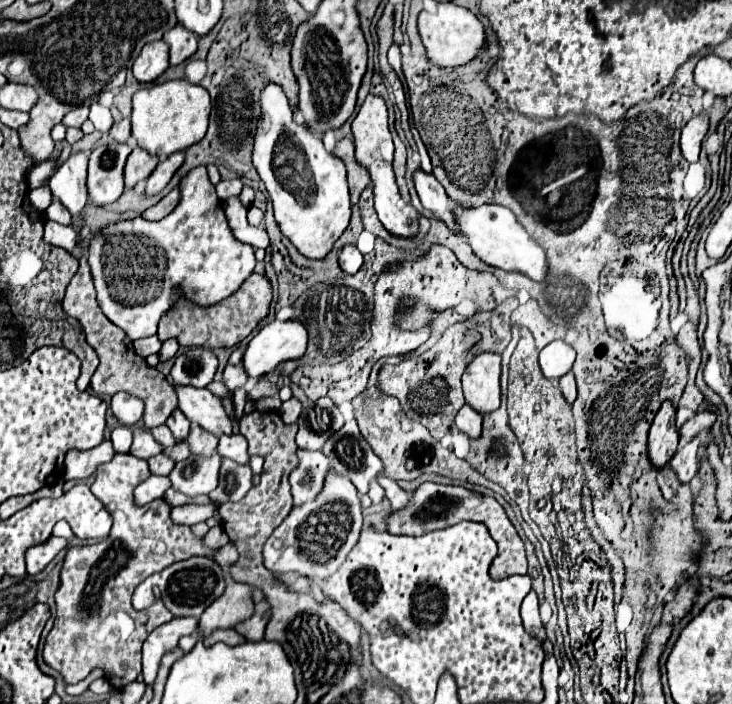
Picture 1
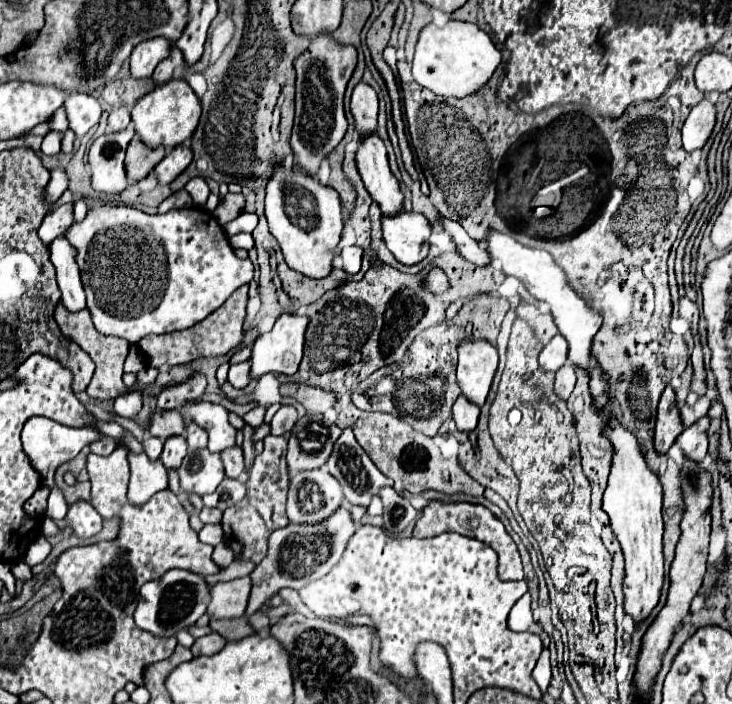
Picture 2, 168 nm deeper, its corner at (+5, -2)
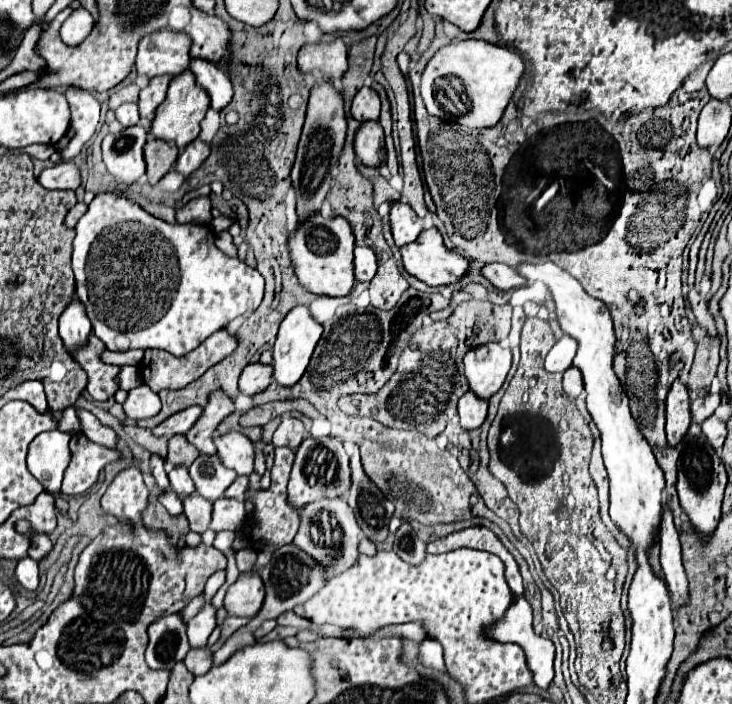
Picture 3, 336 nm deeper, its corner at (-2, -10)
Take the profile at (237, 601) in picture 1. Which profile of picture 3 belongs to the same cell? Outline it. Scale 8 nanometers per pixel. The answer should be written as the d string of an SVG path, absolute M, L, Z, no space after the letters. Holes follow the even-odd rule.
M254 572L240 574L238 580L228 588L224 606L232 616L252 618L258 614L264 602L264 584L262 578Z

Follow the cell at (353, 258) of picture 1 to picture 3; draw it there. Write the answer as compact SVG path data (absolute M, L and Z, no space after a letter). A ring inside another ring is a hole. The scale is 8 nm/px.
M370 248L354 250L354 274L358 282L370 282L376 274L376 254Z

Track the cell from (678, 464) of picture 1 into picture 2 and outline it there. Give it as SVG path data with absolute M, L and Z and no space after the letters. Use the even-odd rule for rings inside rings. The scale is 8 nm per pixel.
M697 424L685 428L685 430L679 434L679 438L677 438L675 444L677 444L677 446L681 448L681 452L683 452L689 460L693 460L693 462L703 462L703 458L705 458L705 454L707 454L707 434L701 432L701 430L697 428Z

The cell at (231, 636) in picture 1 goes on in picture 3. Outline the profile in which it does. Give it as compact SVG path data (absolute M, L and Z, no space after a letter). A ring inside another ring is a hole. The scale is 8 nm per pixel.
M204 648L190 650L186 654L186 658L184 658L184 666L188 668L190 674L202 676L202 674L206 674L212 668L212 652L204 650Z

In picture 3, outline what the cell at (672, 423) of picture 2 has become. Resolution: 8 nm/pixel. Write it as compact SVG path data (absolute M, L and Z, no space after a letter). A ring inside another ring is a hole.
M676 380L666 398L666 436L670 446L676 446L684 438L690 426L690 398L688 388Z

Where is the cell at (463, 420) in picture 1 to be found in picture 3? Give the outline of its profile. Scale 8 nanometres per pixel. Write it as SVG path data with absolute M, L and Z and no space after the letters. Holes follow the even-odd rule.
M466 392L458 402L458 414L460 414L460 426L466 430L476 430L484 424L488 410L488 400L478 398L474 392Z

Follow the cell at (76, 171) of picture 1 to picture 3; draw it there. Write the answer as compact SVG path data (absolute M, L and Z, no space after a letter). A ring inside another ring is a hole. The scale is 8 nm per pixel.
M74 298L74 302L70 302L70 306L60 316L60 338L64 348L70 354L84 348L88 344L90 332L92 332L92 324L84 314L84 306L80 306L80 302L76 302Z

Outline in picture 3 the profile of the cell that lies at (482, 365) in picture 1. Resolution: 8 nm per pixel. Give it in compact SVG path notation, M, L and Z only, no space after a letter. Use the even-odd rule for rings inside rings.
M488 342L470 350L464 356L470 390L476 396L488 400L504 384L510 370L510 362L512 362L512 352L508 346L500 342Z

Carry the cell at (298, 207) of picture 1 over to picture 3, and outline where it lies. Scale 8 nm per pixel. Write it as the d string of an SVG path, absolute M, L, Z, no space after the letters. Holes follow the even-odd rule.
M314 214L308 222L298 224L294 238L288 240L294 270L300 284L314 292L326 296L348 296L354 286L354 234L348 220L344 218L322 218Z

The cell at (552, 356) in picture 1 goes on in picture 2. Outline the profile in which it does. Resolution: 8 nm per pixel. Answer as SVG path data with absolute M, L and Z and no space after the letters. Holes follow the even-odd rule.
M561 334L553 336L551 342L539 354L539 366L543 370L559 370L567 362L567 342Z

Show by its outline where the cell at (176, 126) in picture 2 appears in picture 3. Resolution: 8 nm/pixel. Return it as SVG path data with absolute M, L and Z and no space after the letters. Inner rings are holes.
M184 70L182 74L174 76L170 80L168 96L160 104L160 110L156 110L156 118L152 122L150 134L154 138L164 140L164 142L172 142L174 146L178 146L178 150L182 150L184 146L188 146L192 140L198 138L198 134L200 134L200 122L204 120L208 108L210 108L210 96L196 84L194 74L190 70Z

